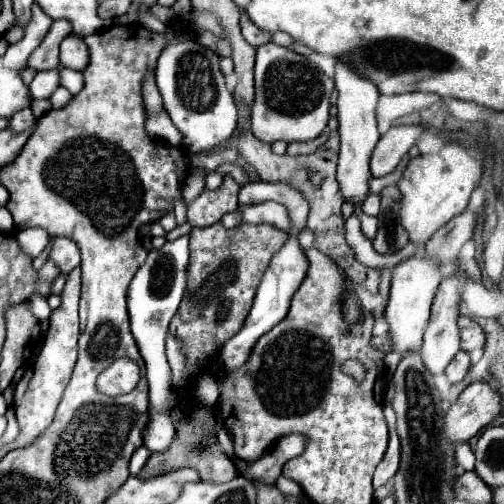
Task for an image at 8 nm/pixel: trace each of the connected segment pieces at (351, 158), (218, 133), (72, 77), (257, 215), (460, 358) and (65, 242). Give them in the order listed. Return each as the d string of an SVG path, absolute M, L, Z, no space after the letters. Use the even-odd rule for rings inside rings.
M343 59L335 61L335 87L339 91L337 99L337 109L339 109L339 135L341 135L341 151L339 151L339 165L337 165L337 181L341 187L341 193L347 201L355 201L357 207L367 197L367 181L371 177L369 171L369 157L379 141L379 131L377 131L377 117L375 117L375 107L379 101L379 89L373 85L373 81L361 77L353 65L349 65Z
M195 41L169 45L169 49L165 49L157 61L155 81L163 97L165 111L175 127L183 133L181 145L187 145L191 153L219 145L235 131L237 107L233 95L225 87L225 77L219 71L219 57L209 47Z
M63 69L61 71L61 85L71 91L71 95L77 95L83 89L83 75L79 71Z
M275 201L239 207L239 211L243 213L245 223L269 223L281 231L289 229L289 211L285 209L285 205L279 205Z
M459 351L459 353L453 357L453 361L447 365L445 375L447 375L447 379L449 379L451 383L459 383L459 381L467 375L469 367L471 367L471 363L469 363L469 353L467 353L467 351Z
M57 237L49 259L57 263L61 273L69 273L73 267L77 267L81 263L81 253L77 251L75 241L69 241L69 237Z

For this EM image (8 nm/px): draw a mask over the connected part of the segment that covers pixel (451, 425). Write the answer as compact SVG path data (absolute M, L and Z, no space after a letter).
M471 383L445 415L445 435L449 441L469 441L501 413L503 399L489 383Z

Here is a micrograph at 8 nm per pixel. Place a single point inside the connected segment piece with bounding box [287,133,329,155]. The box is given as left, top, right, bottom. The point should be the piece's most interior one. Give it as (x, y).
(297, 147)

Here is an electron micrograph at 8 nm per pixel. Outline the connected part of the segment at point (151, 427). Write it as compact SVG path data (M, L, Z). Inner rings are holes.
M149 409L149 425L145 425L143 433L143 445L147 445L149 451L165 451L175 435L175 425L169 413L153 413Z

